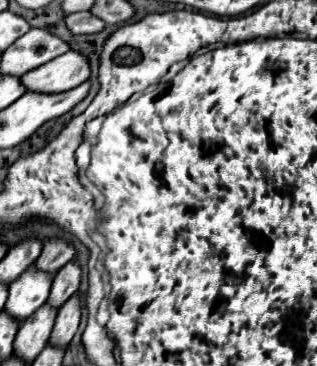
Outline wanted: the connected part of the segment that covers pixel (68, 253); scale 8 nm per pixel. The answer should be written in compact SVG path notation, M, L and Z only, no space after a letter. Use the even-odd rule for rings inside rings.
M49 238L43 246L41 256L37 258L35 266L47 272L57 272L63 264L67 264L69 260L73 260L75 256L75 248L69 240L65 238Z

